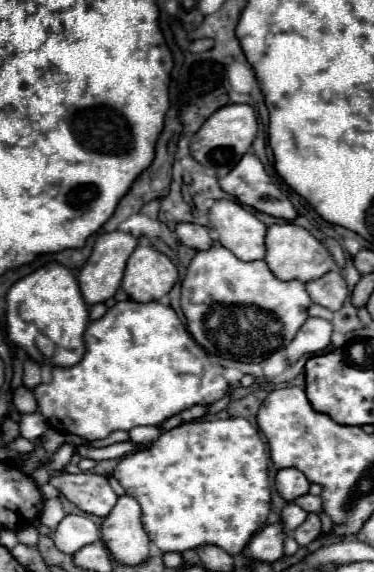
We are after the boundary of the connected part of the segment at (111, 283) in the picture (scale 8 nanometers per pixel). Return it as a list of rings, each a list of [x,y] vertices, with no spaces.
[[[115,230],[115,232],[107,232],[107,234],[97,236],[97,240],[93,244],[93,252],[79,272],[79,286],[81,286],[83,298],[87,304],[99,304],[99,302],[105,302],[107,298],[115,296],[117,288],[121,286],[127,258],[131,256],[131,252],[135,248],[137,248],[137,238],[129,232]]]

